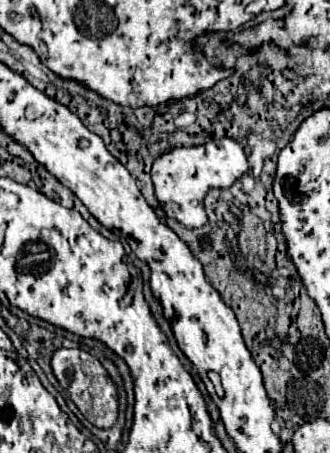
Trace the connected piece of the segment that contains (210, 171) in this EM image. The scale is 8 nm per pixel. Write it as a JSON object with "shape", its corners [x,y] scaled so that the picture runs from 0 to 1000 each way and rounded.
{"shape":[[[703,305],[636,309],[612,322],[527,327],[491,340],[461,364],[467,428],[509,481],[539,486],[564,503],[612,503],[630,490],[618,433],[636,415],[697,415],[752,380],[752,353],[733,318]]]}

